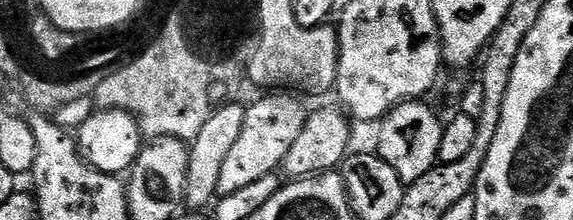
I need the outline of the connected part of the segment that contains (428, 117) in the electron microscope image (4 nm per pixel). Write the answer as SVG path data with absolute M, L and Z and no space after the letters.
M405 100L397 108L391 108L388 115L379 121L380 137L377 138L378 155L390 166L394 166L403 184L418 182L422 174L436 167L440 158L444 124L436 117L430 105L420 100Z

